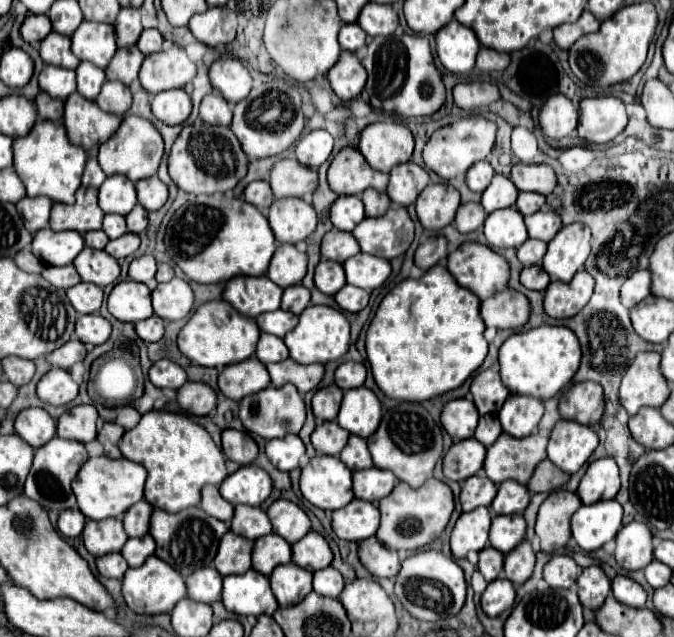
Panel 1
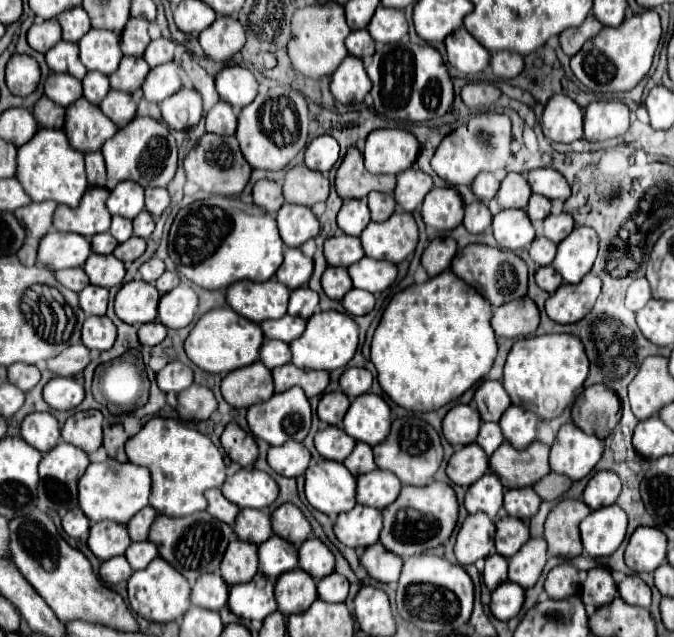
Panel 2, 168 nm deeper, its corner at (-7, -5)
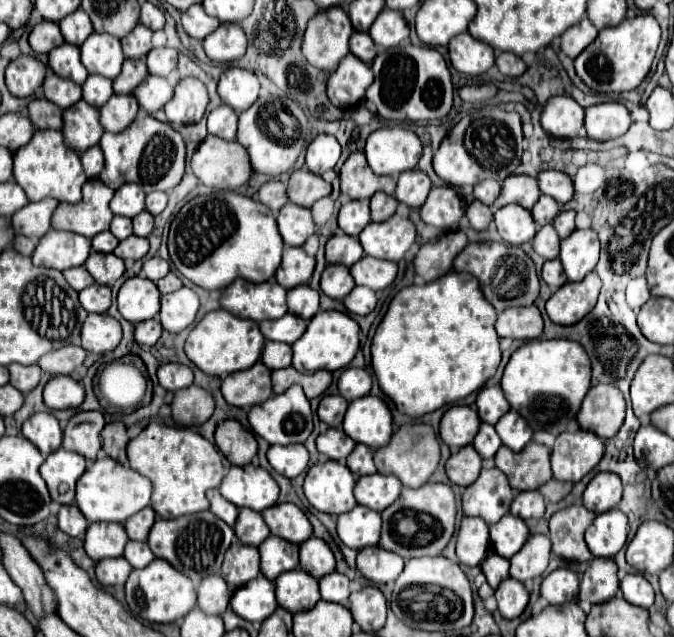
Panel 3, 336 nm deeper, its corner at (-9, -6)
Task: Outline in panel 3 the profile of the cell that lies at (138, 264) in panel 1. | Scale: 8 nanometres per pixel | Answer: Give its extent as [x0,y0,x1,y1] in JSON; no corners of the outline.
[143,255,169,281]

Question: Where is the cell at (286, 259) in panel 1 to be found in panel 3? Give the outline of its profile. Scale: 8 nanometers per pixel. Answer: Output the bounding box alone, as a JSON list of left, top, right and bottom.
[275,247,315,289]

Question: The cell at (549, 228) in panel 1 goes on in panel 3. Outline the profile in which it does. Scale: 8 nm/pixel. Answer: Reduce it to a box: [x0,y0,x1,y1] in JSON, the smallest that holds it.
[553,211,575,239]

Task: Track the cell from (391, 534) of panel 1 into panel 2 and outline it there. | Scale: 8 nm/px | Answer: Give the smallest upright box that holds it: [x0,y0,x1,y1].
[381,482,459,558]

